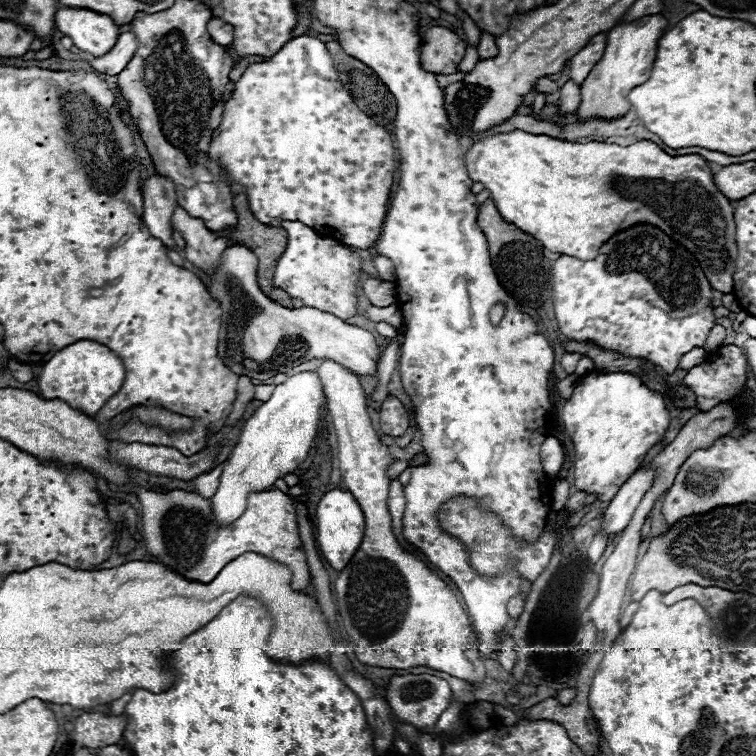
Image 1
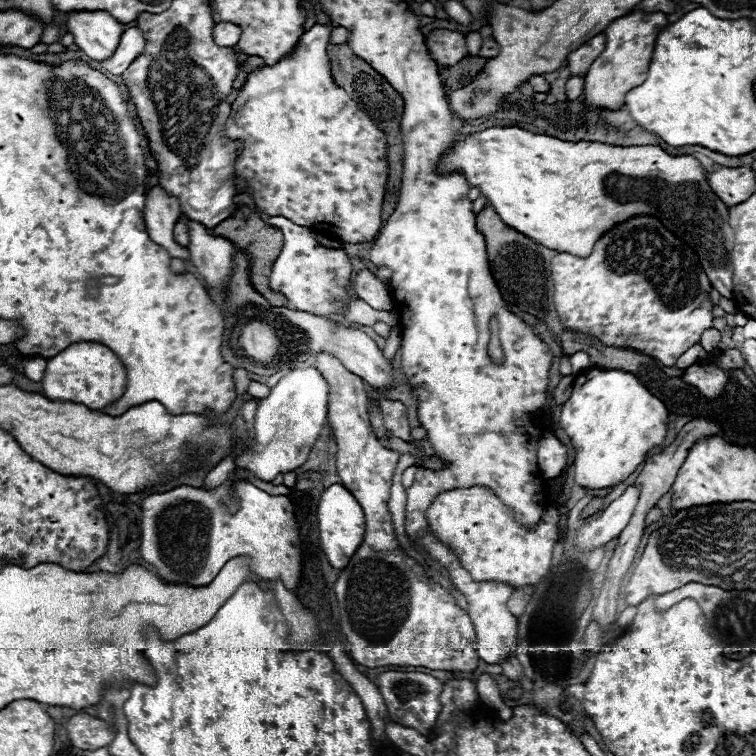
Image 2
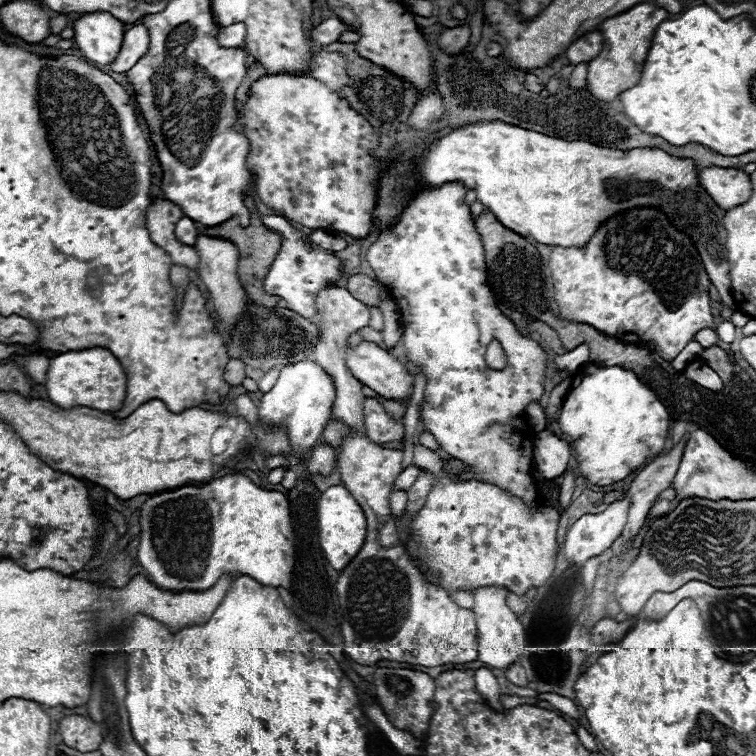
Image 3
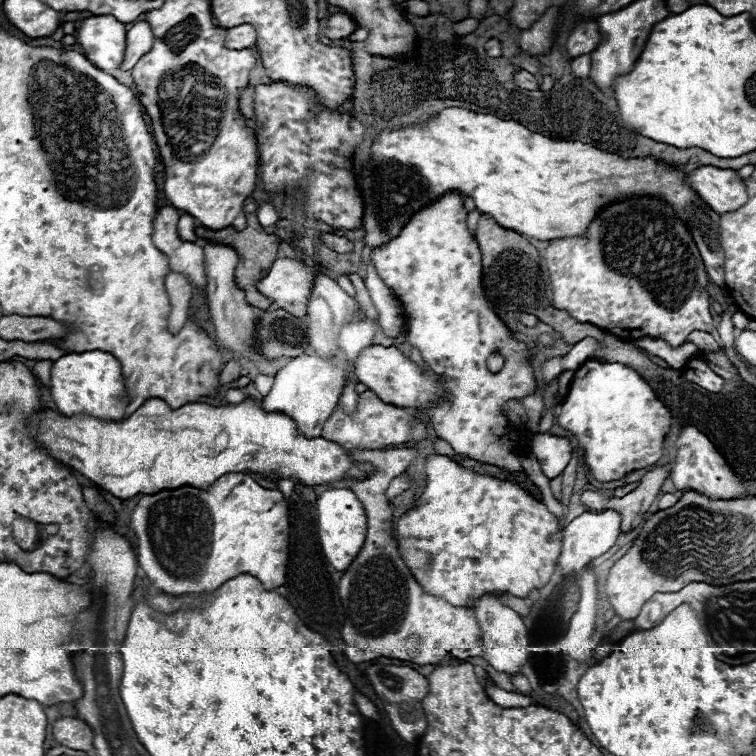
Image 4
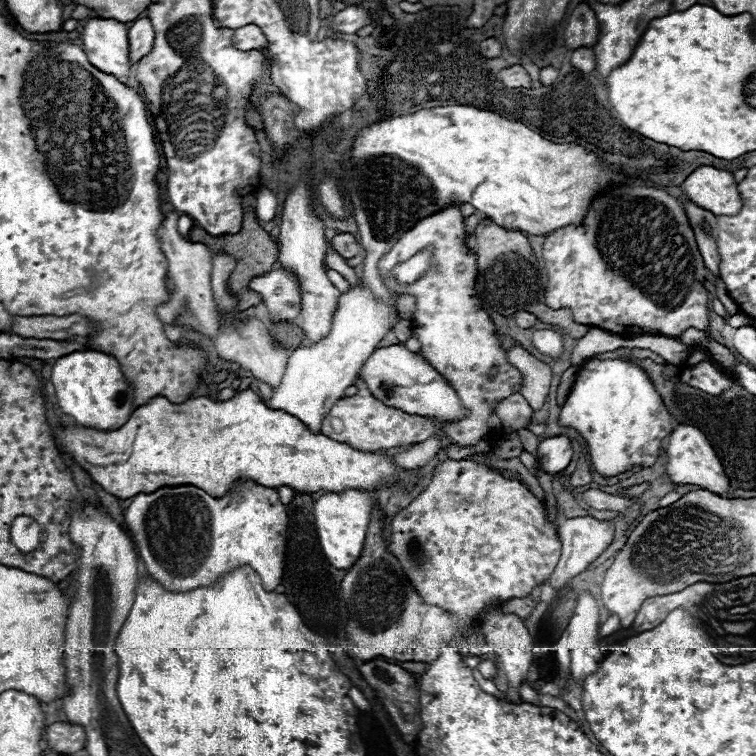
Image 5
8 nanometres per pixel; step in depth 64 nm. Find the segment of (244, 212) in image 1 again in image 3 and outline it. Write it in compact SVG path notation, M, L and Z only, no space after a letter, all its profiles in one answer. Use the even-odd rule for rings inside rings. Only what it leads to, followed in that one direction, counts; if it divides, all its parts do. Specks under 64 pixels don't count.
M252 212L250 214L250 226L248 228L242 228L238 224L236 218L220 224L220 226L214 226L214 228L202 228L200 230L204 236L210 236L210 238L222 238L222 240L230 240L236 248L238 248L238 254L240 254L240 260L238 260L238 278L248 294L248 298L252 302L258 302L258 306L266 306L266 308L272 308L278 304L278 298L276 296L268 296L264 290L262 290L262 282L280 250L280 244L282 244L282 236L278 232L272 232L268 230L260 220L258 220L258 214Z

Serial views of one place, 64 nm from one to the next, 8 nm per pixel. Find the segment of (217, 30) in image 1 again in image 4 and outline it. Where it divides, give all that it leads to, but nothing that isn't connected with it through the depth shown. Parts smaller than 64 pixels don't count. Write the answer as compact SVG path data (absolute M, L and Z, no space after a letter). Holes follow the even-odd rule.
M242 24L242 26L234 26L228 28L226 34L226 46L234 48L234 50L244 50L244 48L252 48L256 42L256 30L250 24Z

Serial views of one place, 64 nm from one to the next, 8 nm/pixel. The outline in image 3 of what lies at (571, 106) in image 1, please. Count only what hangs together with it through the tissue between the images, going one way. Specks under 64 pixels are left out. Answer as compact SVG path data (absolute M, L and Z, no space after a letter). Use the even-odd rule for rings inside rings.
M578 64L574 70L572 70L572 74L570 74L570 86L572 88L582 88L582 86L586 86L586 70L588 70L588 64Z

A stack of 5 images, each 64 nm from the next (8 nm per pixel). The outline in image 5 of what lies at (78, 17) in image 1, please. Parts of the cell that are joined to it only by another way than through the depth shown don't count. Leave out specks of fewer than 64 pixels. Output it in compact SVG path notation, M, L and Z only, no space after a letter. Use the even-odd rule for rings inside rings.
M92 18L82 30L84 52L98 70L126 78L132 70L128 28L124 22L112 18Z

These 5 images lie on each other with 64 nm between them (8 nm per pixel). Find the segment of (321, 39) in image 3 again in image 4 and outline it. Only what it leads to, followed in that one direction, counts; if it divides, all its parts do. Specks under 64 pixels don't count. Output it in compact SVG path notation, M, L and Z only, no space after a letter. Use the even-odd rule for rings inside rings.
M338 12L328 18L328 28L324 34L332 40L338 40L338 38L350 36L356 28L358 28L358 22L352 16L348 16L346 12Z

